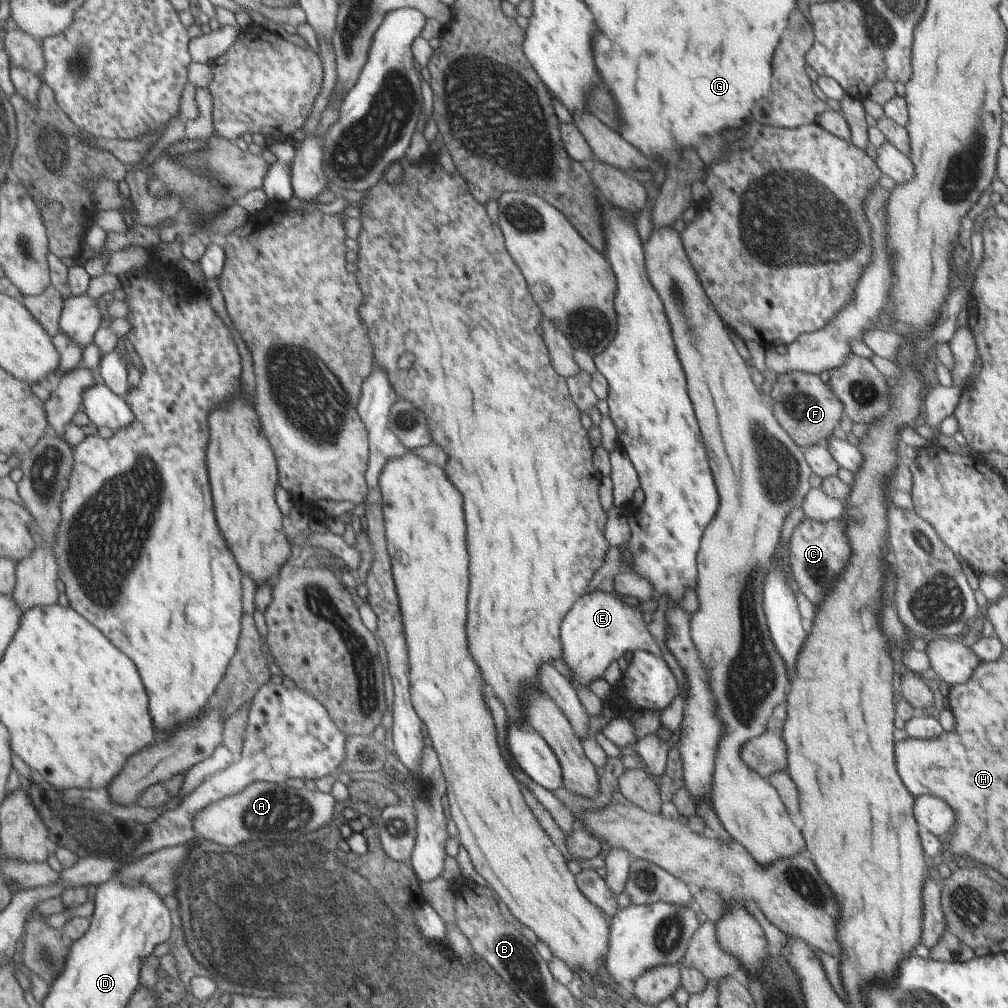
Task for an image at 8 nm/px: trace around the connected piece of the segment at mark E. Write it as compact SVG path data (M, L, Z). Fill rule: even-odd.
M594 591L578 598L579 606L575 606L575 610L571 610L571 614L567 614L567 622L563 622L563 634L558 634L558 638L563 638L563 658L561 660L569 670L569 678L565 678L565 680L569 682L569 686L575 690L576 694L577 688L587 687L595 678L602 678L605 668L620 656L628 657L635 651L647 651L662 658L661 648L657 647L655 640L649 635L641 613L634 610L632 606L619 602L615 596L617 595L613 592L603 594Z

